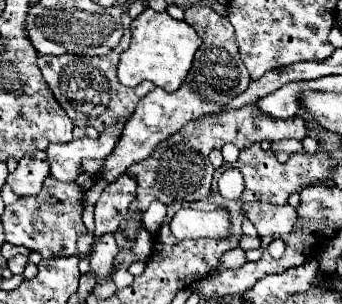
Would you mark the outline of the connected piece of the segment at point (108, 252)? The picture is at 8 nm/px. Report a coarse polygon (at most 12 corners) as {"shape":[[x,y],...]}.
{"shape":[[112,235],[96,239],[90,273],[96,281],[110,273],[118,247]]}

